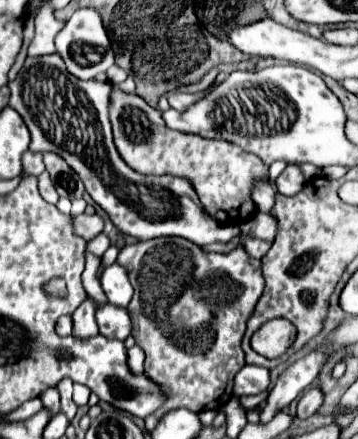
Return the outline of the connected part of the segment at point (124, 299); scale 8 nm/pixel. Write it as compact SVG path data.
M112 263L104 269L102 277L102 289L108 297L108 303L112 305L118 305L118 307L126 307L130 303L130 297L132 297L132 285L128 281L128 275L126 275L126 269L118 263Z

